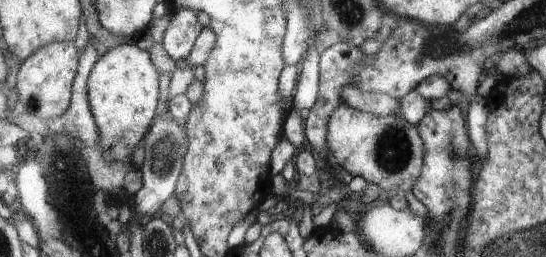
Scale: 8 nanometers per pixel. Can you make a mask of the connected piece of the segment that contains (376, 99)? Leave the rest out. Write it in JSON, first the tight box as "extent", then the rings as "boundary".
{"extent":[341,86,401,116],"boundary":[[[345,86],[341,90],[341,98],[351,108],[373,116],[391,116],[398,114],[401,108],[400,99],[385,93],[360,92],[355,86]]]}

